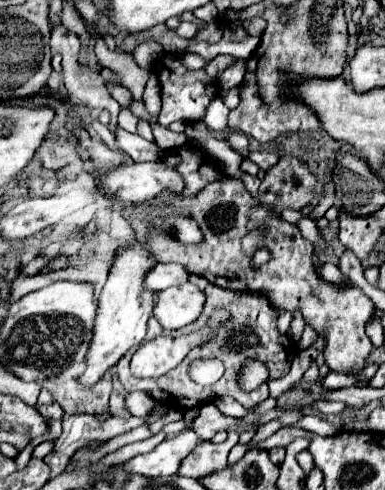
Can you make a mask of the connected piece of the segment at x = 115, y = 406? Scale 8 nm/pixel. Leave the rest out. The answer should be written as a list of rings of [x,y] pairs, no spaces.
[[[113,392],[109,399],[109,409],[113,412],[114,417],[120,419],[128,419],[131,417],[129,412],[125,409],[125,399],[119,397],[117,393]]]

